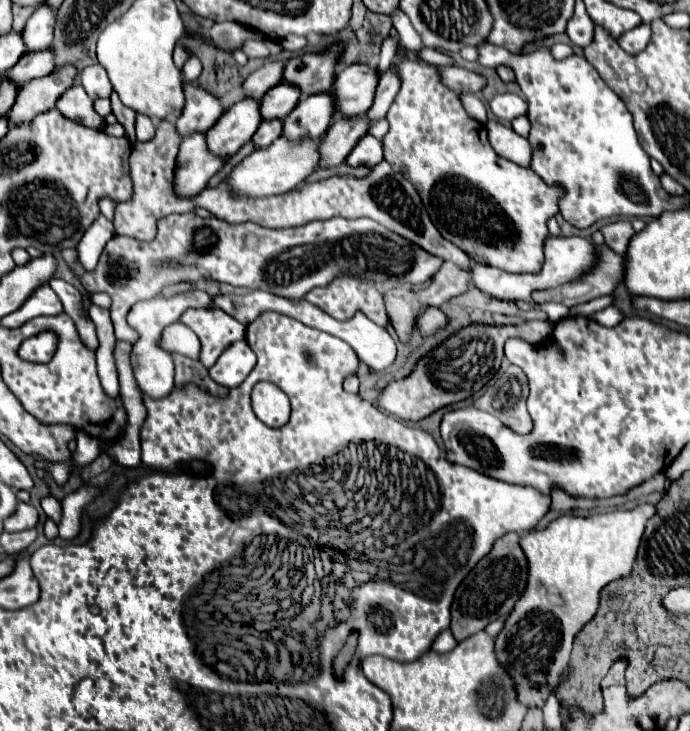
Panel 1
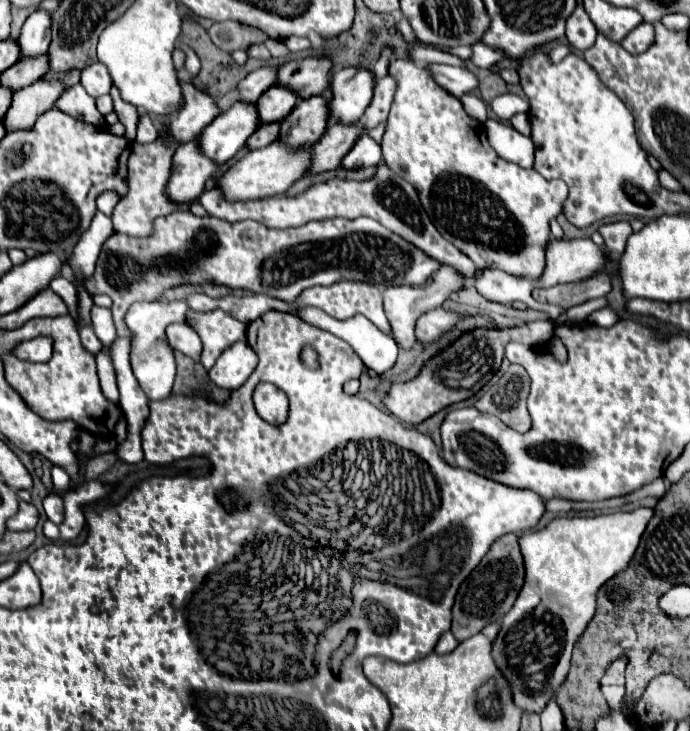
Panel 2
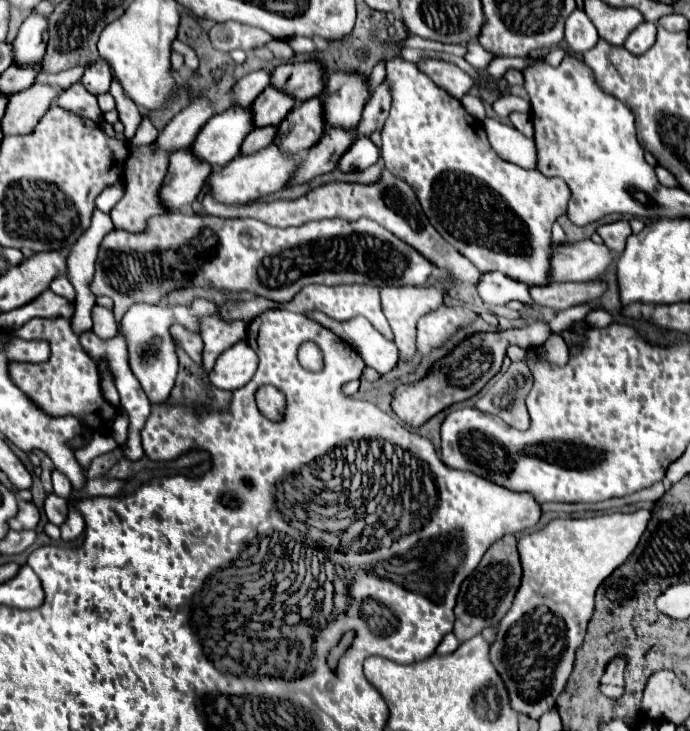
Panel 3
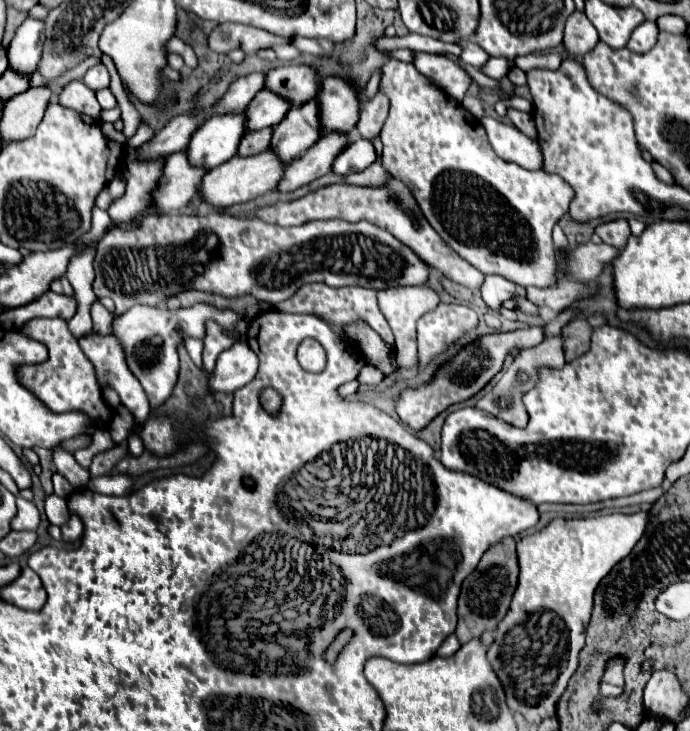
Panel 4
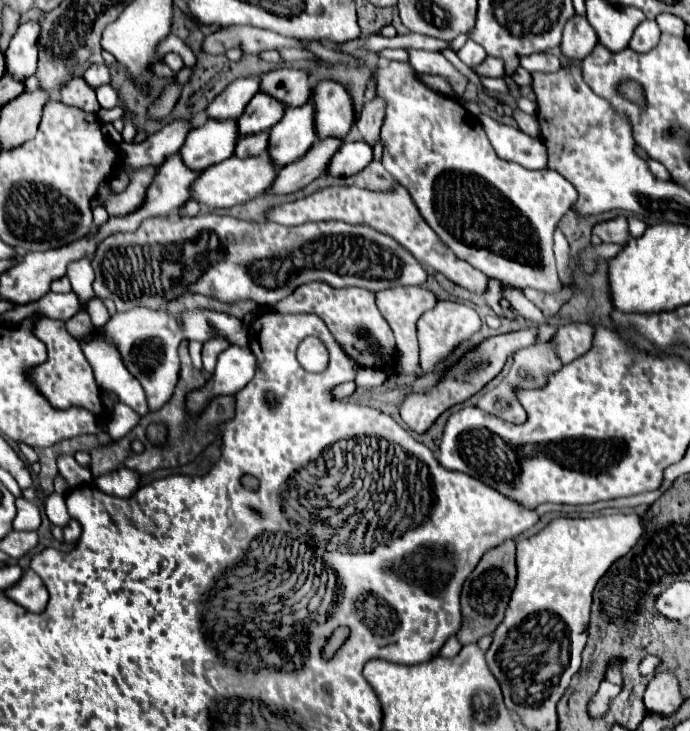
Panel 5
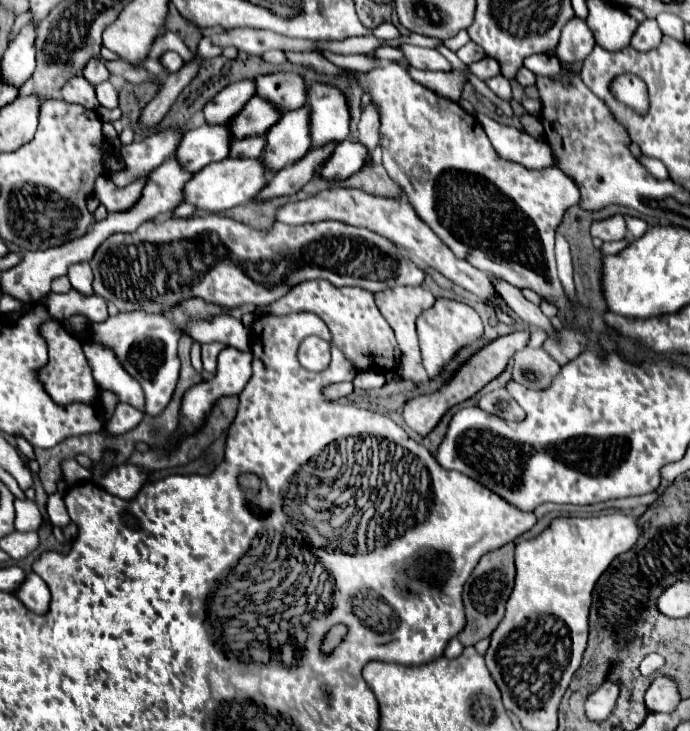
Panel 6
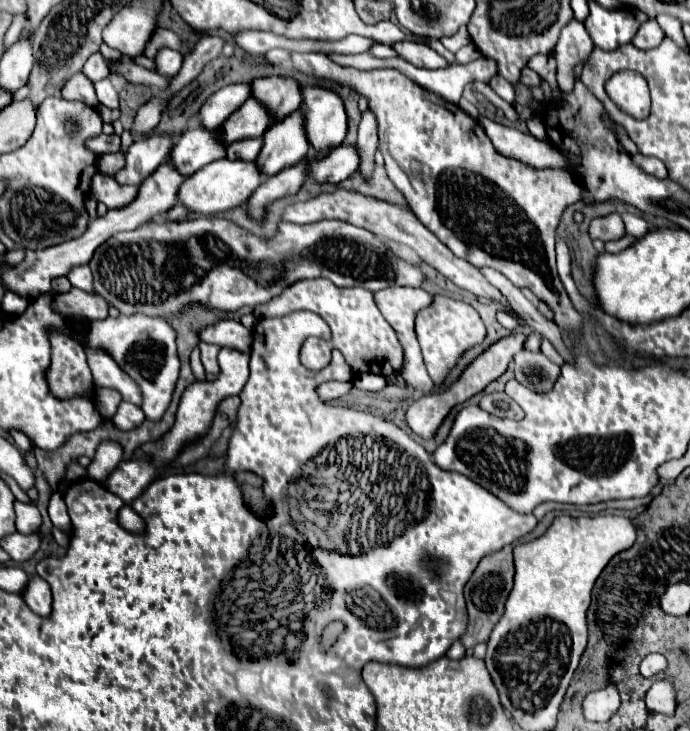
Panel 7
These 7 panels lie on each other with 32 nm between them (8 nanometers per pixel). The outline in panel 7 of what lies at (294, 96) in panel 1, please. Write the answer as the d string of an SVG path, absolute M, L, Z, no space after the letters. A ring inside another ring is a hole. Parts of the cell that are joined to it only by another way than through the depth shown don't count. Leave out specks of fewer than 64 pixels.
M248 98L222 126L220 126L220 140L222 144L232 144L236 140L244 140L244 138L260 138L264 134L264 130L272 124L272 120L268 120L268 112L264 112L264 106L254 100Z

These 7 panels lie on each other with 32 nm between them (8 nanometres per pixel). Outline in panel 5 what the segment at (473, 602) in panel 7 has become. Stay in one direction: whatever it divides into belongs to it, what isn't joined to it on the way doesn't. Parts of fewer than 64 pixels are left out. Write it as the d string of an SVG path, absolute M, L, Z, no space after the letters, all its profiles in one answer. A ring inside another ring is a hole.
M506 540L504 544L488 550L482 560L478 562L478 566L472 570L472 574L468 576L468 580L464 582L462 588L462 628L458 630L458 640L466 646L472 642L478 642L482 636L492 634L496 630L496 626L502 622L504 612L506 612L506 604L510 600L510 594L514 590L516 584L516 562L514 562L514 552L516 546L512 540Z

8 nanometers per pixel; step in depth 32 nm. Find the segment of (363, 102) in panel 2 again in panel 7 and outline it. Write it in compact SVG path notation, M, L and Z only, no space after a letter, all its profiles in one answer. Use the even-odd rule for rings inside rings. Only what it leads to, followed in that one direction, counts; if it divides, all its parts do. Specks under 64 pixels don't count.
M302 88L304 132L312 150L330 152L340 146L346 136L346 112L342 100L324 88Z

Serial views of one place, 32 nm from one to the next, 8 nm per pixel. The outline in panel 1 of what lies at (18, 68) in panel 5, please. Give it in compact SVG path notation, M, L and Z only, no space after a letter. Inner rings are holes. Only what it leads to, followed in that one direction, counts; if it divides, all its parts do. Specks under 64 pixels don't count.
M44 4L38 6L38 10L28 18L22 30L22 42L26 46L26 52L42 52L50 48L52 24L54 24L54 12Z

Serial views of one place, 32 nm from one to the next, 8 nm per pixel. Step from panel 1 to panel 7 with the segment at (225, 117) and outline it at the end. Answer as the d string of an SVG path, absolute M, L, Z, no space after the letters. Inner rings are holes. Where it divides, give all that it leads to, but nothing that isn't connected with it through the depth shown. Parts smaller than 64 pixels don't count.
M186 130L176 140L170 162L182 176L190 176L192 172L200 170L204 164L210 164L218 158L226 156L226 146L220 144L218 130Z

